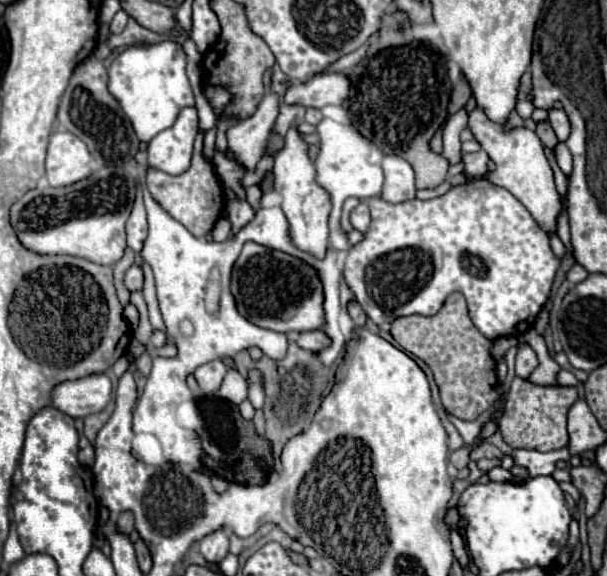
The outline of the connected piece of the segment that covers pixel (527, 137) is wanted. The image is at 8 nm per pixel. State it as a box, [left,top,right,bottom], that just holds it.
[468,108,562,236]

